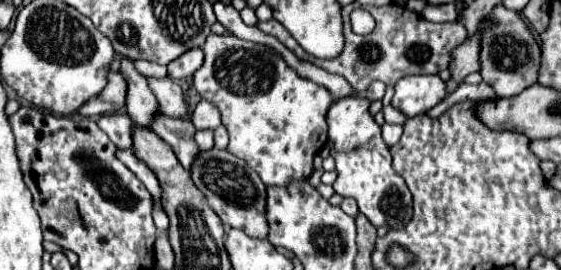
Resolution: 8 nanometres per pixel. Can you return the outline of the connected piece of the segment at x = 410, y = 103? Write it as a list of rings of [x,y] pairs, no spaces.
[[[409,75],[395,83],[391,105],[407,117],[427,113],[447,97],[447,85],[439,75]]]

